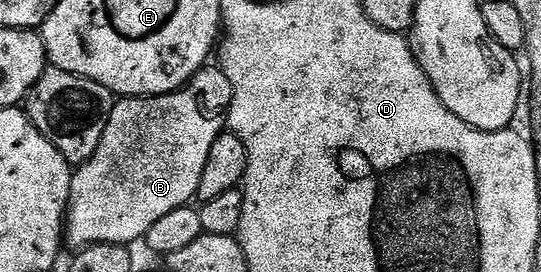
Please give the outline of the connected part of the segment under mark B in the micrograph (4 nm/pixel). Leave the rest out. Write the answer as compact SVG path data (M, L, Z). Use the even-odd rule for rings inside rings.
M209 63L193 76L188 87L175 93L120 98L111 111L103 139L99 139L99 147L95 147L95 155L80 166L71 179L69 205L65 208L64 240L76 247L103 243L132 246L133 241L140 242L145 238L163 215L186 208L199 191L207 154L215 139L226 132L232 94L231 79L227 79L224 68L216 69Z

